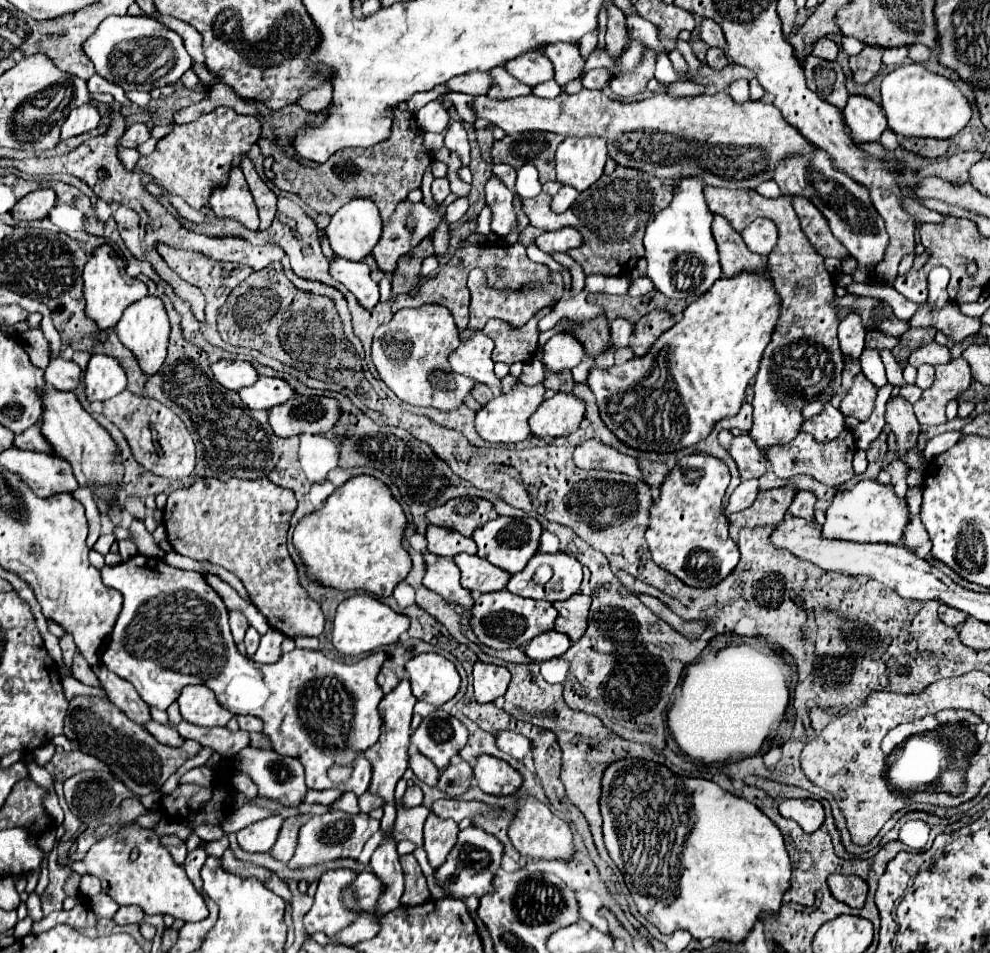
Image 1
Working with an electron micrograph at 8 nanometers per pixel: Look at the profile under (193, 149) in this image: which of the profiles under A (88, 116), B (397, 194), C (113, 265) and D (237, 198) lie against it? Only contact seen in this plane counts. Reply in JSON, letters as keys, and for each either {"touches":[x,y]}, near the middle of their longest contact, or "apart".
{"A":"apart","B":{"touches":[260,129]},"C":"apart","D":{"touches":[224,185]}}

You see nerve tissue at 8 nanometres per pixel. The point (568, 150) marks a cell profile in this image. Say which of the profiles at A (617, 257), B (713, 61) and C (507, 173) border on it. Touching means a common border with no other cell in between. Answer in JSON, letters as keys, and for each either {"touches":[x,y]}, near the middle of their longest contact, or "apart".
{"A":{"touches":[592,184]},"B":"apart","C":"apart"}

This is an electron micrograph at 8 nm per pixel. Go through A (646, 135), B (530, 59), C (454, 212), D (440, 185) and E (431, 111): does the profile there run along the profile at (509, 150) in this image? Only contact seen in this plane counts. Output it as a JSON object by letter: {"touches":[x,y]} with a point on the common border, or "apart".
{"A":{"touches":[536,130]},"B":"apart","C":"apart","D":"apart","E":"apart"}

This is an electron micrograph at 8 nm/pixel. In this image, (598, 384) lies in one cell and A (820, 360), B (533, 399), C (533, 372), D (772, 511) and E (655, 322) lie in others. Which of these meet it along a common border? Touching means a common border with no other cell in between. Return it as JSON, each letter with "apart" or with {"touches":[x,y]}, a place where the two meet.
{"A":{"touches":[774,325]},"B":"apart","C":"apart","D":"apart","E":{"touches":[655,340]}}

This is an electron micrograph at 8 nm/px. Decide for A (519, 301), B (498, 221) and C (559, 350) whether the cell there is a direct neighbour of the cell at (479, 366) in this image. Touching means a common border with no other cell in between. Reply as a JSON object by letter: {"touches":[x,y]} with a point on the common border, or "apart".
{"A":{"touches":[471,335]},"B":"apart","C":"apart"}

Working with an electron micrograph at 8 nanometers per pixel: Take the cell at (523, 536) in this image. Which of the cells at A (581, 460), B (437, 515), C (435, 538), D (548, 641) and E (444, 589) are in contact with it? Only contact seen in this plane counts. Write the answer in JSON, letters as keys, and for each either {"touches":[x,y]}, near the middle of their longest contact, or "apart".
{"A":"apart","B":{"touches":[482,524]},"C":{"touches":[475,543]},"D":"apart","E":"apart"}

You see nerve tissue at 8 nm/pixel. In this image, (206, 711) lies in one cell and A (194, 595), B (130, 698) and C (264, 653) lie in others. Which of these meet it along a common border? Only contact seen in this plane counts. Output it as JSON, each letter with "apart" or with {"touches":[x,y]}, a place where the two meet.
{"A":{"touches":[212,692]},"B":"apart","C":"apart"}

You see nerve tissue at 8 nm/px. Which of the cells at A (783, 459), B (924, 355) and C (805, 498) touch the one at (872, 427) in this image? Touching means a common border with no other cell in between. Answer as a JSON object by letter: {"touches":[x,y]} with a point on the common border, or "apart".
{"A":{"touches":[855,439]},"B":"apart","C":"apart"}

